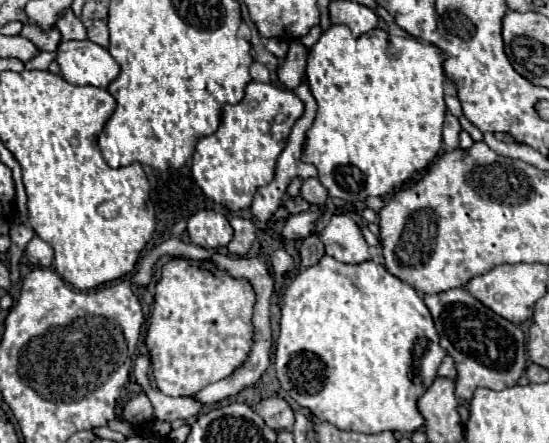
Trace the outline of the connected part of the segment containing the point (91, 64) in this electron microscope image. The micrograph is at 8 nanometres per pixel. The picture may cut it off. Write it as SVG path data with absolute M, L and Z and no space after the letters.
M90 40L62 42L56 52L62 78L70 84L108 88L108 84L118 76L118 62L114 62L106 48Z

